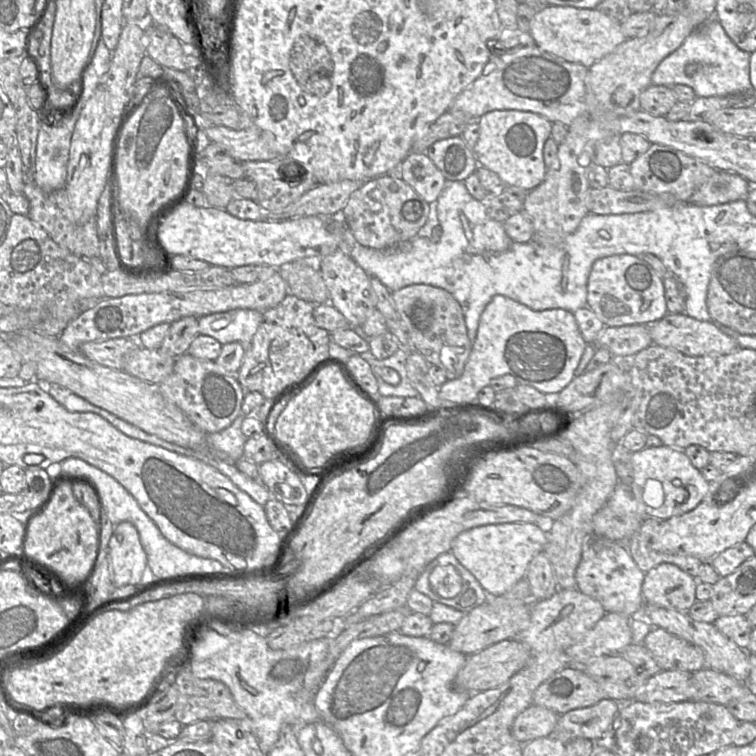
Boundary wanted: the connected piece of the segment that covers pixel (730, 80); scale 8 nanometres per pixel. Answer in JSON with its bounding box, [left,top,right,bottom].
[651,18,753,97]

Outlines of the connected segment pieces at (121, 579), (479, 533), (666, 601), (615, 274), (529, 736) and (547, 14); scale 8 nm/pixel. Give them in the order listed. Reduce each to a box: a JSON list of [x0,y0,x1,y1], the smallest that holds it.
[[108,521,147,588],[450,523,547,598],[642,563,697,612],[587,254,668,327],[511,704,558,743],[530,5,627,68]]

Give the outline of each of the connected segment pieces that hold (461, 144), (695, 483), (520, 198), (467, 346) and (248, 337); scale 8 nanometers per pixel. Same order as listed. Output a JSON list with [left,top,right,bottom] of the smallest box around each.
[[426,136,478,182],[630,445,709,519],[480,186,528,223],[392,284,472,380],[198,309,263,348]]

